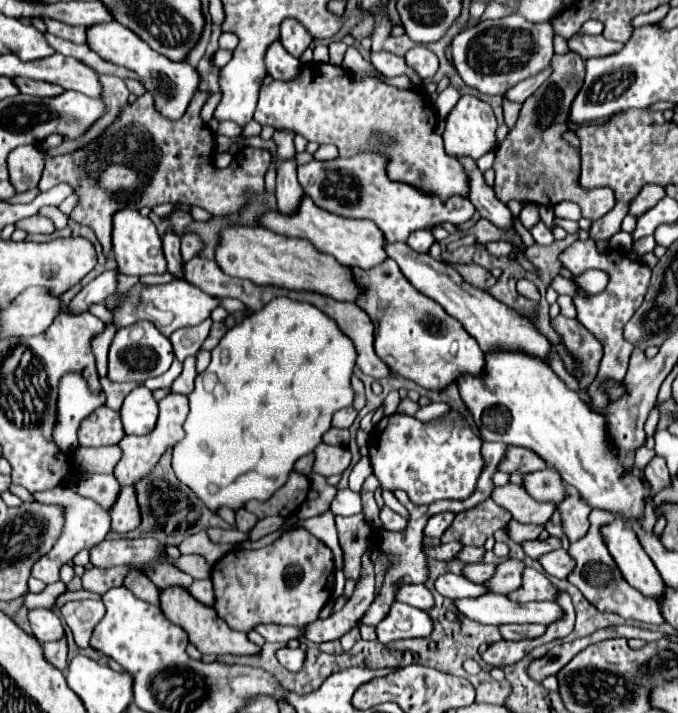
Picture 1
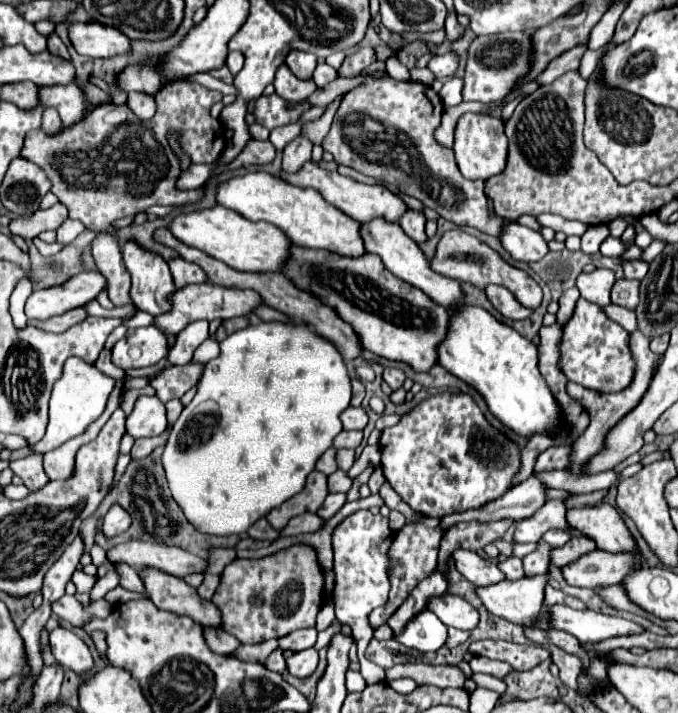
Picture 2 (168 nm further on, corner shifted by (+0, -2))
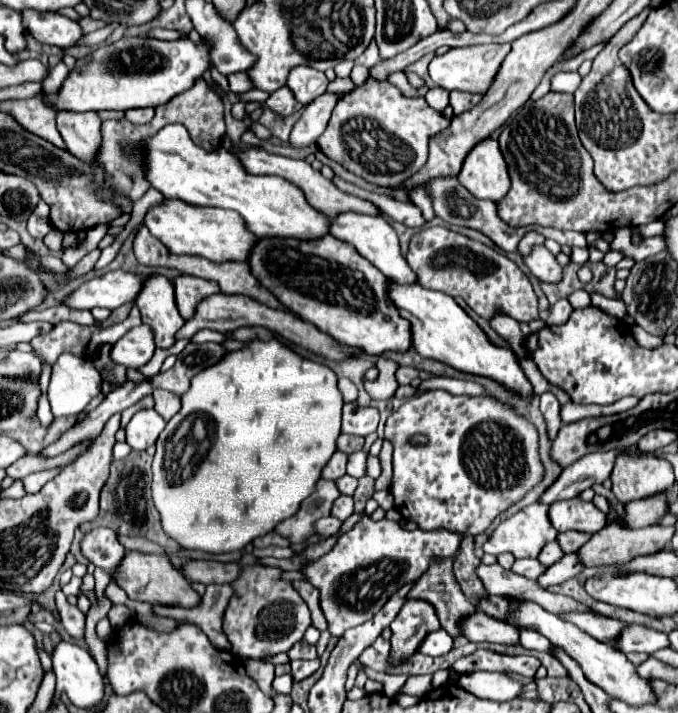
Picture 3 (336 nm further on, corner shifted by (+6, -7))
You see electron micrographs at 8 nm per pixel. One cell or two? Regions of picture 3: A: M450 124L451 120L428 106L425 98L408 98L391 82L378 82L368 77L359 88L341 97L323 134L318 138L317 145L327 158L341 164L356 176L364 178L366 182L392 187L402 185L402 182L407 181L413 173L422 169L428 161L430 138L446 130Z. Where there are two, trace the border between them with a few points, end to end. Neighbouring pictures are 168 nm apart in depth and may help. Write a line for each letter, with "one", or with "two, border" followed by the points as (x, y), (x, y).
A: one

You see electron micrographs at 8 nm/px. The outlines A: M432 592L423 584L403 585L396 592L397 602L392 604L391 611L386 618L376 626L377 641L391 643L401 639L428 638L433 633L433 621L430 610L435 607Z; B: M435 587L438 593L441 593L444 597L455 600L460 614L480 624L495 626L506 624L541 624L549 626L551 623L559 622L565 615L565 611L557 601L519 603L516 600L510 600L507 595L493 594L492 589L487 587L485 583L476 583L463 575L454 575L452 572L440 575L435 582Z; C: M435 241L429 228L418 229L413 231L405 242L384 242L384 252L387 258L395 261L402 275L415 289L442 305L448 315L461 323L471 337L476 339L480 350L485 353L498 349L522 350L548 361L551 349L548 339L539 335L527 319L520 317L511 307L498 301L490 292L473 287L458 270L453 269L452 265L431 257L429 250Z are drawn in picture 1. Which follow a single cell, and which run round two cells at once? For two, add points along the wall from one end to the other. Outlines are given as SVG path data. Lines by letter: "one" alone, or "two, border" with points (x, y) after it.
A: two, border (397, 602), (406, 602), (428, 612)
B: two, border (491, 591), (476, 598), (464, 597), (455, 600)
C: two, border (405, 241), (413, 250), (428, 253)

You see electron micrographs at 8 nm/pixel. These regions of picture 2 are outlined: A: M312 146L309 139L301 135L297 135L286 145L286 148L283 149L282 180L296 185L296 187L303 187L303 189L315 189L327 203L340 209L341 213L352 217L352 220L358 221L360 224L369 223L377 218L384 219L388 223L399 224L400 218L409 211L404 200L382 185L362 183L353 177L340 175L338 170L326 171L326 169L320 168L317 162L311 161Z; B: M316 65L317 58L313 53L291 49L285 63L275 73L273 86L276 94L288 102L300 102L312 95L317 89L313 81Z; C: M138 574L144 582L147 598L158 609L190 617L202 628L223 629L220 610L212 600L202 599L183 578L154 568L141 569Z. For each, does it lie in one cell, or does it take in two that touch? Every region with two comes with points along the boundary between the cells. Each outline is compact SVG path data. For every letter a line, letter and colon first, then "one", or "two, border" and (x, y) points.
A: two, border (310, 161), (308, 160), (296, 172), (287, 173), (284, 171), (282, 173)
B: two, border (285, 62), (299, 78), (312, 80)
C: one

